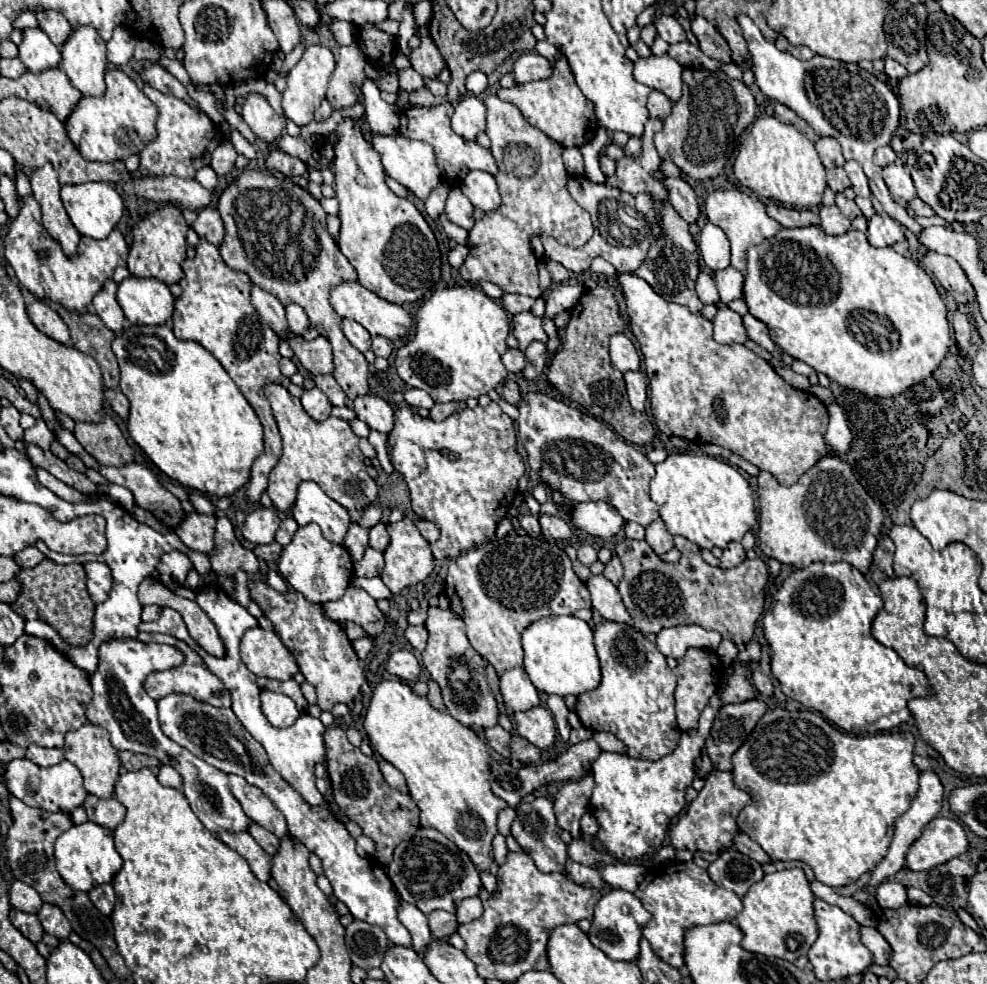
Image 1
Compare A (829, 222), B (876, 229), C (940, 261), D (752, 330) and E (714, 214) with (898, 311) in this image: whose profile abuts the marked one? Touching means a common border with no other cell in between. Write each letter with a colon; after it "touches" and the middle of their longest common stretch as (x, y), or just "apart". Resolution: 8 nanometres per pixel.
A: touches (830, 233)
B: touches (874, 245)
C: touches (924, 269)
D: touches (768, 330)
E: touches (754, 245)

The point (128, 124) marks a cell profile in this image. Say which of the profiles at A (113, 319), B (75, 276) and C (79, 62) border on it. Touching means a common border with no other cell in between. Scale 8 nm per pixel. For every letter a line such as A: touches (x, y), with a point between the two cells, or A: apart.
A: apart
B: apart
C: touches (105, 86)

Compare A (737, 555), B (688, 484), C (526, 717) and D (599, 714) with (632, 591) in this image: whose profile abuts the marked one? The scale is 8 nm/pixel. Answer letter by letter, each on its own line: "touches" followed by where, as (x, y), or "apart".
A: touches (733, 567)
B: touches (689, 540)
C: apart
D: touches (638, 629)

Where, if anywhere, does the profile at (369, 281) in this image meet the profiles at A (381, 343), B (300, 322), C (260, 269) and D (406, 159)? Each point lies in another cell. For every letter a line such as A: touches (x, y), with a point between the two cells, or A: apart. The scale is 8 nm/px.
A: apart
B: apart
C: touches (346, 258)
D: touches (379, 156)

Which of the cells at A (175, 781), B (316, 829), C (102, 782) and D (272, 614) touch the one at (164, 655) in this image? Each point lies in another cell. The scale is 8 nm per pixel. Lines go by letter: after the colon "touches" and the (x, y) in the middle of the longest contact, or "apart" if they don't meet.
A: touches (175, 771)
B: touches (183, 746)
C: touches (108, 734)
D: apart

